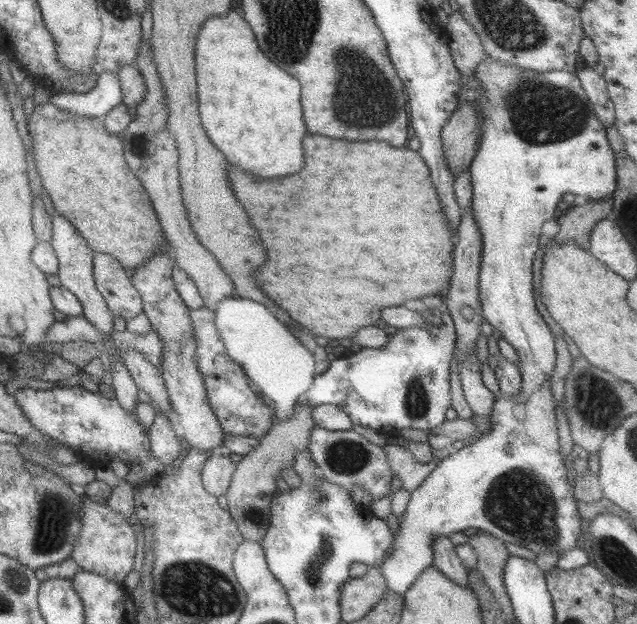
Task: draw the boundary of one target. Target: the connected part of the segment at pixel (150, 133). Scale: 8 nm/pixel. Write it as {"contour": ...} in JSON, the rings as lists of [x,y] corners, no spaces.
{"contour":[[[142,41],[135,60],[135,66],[142,74],[145,82],[145,95],[136,108],[136,118],[130,122],[122,133],[124,159],[128,167],[136,174],[146,193],[149,194],[155,208],[163,233],[174,255],[176,267],[185,270],[196,283],[199,293],[204,299],[204,306],[215,311],[226,298],[234,297],[235,284],[230,276],[220,268],[214,256],[198,242],[197,234],[188,222],[187,210],[183,201],[180,176],[179,154],[174,136],[168,132],[168,104],[165,99],[165,88],[161,83],[158,66],[155,62],[151,46]]]}

